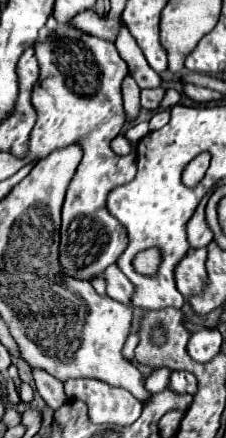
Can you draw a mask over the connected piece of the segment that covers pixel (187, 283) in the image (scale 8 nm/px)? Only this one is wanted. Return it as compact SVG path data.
M189 249L185 253L185 259L181 259L181 263L175 267L177 289L185 297L199 293L201 287L205 285L205 259L207 259L205 249Z

